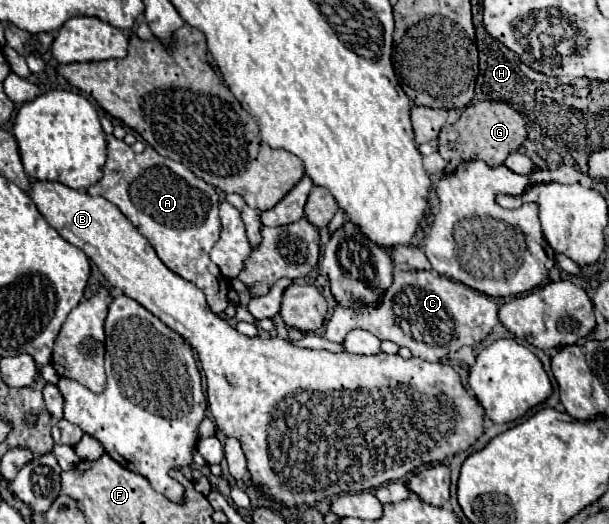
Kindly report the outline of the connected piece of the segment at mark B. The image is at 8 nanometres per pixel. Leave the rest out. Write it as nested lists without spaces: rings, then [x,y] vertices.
[[[32,182],[28,196],[64,240],[84,250],[110,286],[140,302],[196,350],[208,384],[208,406],[218,430],[242,444],[254,486],[272,500],[294,508],[302,504],[314,506],[324,498],[340,494],[376,490],[382,484],[406,478],[422,464],[446,462],[446,458],[468,450],[484,432],[482,406],[466,392],[450,364],[426,362],[414,356],[406,360],[384,352],[376,356],[334,354],[328,350],[298,348],[278,336],[244,336],[208,308],[206,296],[196,284],[172,272],[158,258],[152,244],[110,200],[72,190],[60,182]]]

